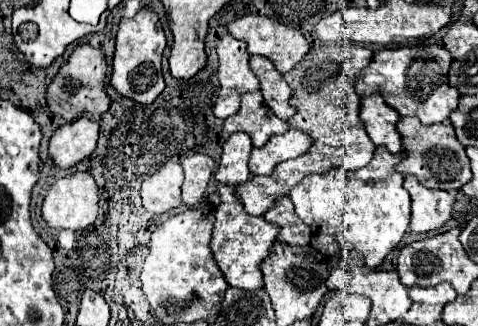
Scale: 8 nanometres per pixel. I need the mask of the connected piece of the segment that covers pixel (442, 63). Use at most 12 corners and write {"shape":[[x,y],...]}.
{"shape":[[442,45],[382,49],[356,79],[400,117],[444,123],[460,93]]}

